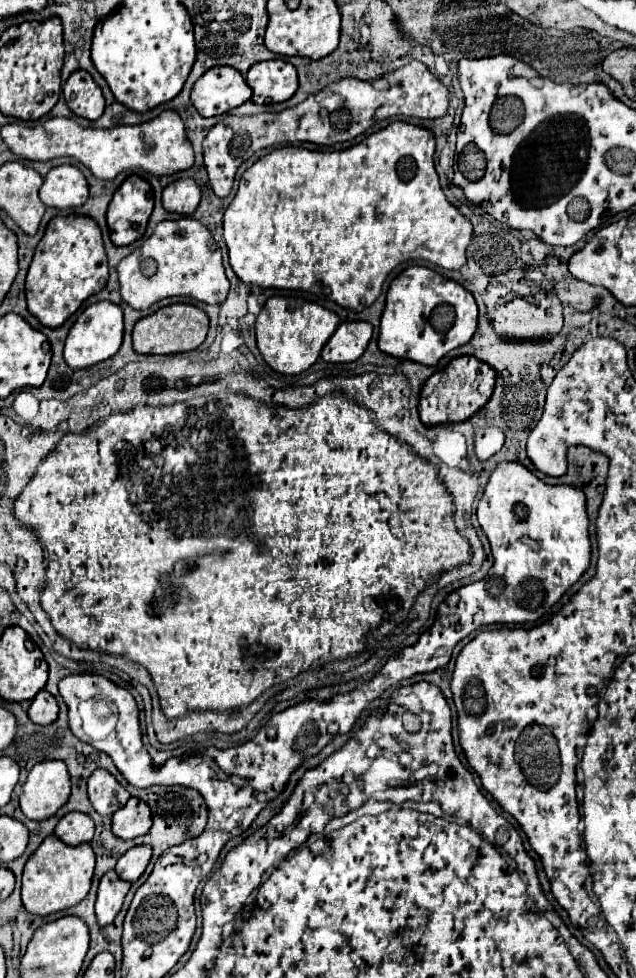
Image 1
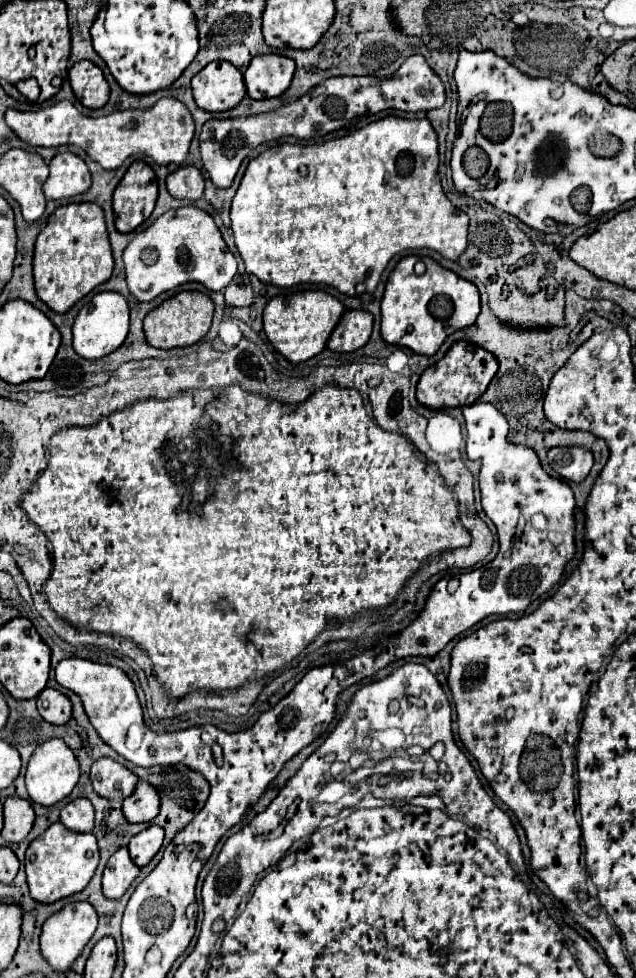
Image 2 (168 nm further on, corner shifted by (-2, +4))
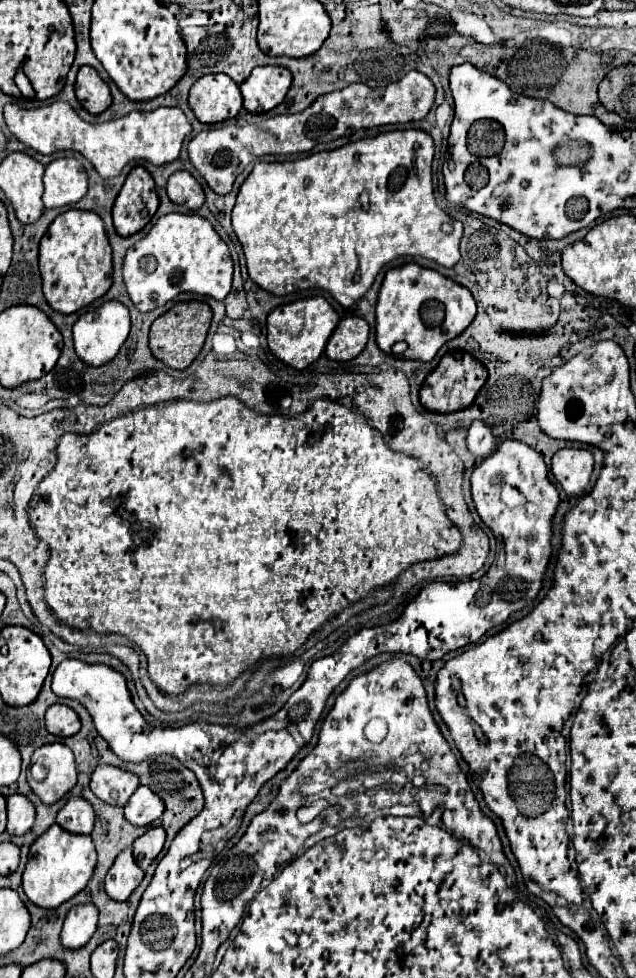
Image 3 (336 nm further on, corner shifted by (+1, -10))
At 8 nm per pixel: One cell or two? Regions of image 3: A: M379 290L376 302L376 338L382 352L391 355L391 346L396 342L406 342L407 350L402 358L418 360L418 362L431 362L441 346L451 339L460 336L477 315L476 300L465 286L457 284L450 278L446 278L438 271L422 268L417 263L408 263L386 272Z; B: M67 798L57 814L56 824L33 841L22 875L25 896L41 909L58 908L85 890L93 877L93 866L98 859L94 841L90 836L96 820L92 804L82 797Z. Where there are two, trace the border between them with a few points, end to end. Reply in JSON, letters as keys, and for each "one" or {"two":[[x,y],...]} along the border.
{"A":"one","B":{"two":[[55,824],[71,833],[89,835]]}}

